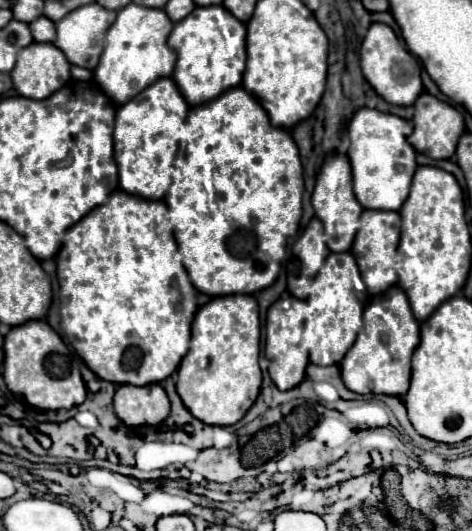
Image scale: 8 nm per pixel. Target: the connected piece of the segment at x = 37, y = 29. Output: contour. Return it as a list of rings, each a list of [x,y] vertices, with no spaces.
[[[46,16],[42,18],[36,18],[32,24],[30,24],[30,30],[32,30],[32,36],[34,36],[34,42],[54,42],[54,22],[48,20]]]

